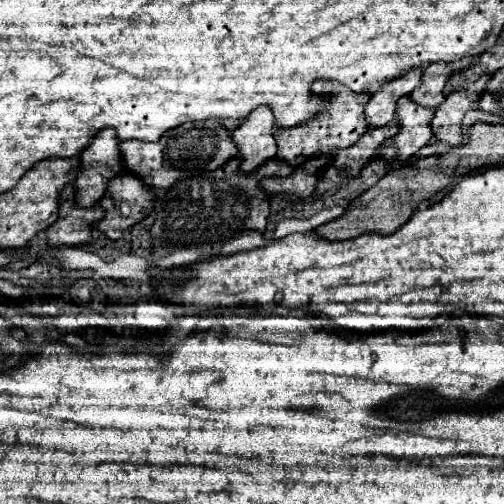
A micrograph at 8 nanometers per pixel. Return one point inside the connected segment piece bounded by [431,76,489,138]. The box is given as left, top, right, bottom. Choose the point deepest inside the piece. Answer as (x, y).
(449, 114)

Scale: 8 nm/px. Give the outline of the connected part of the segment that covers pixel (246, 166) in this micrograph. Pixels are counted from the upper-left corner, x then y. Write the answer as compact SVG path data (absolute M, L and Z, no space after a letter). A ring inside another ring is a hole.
M259 106L247 116L247 120L237 126L231 134L241 158L241 172L251 172L265 164L269 158L277 156L277 144L273 138L273 114L267 106ZM255 166L255 168L253 168Z

